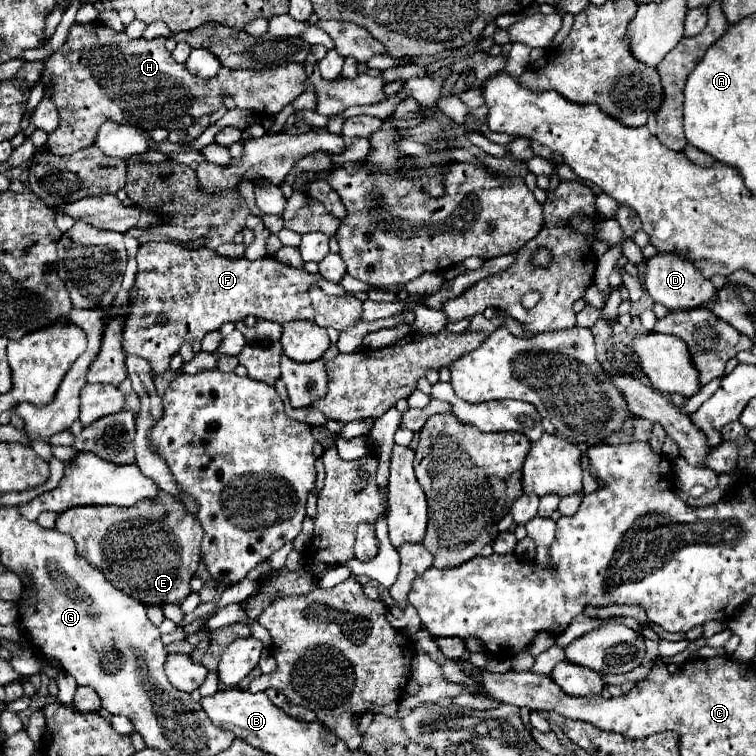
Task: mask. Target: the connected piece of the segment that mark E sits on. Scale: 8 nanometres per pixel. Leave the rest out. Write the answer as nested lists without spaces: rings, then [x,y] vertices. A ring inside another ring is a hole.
[[[161,492],[157,502],[137,506],[73,506],[59,514],[55,530],[71,534],[79,554],[85,554],[121,592],[145,606],[181,604],[191,594],[191,578],[201,562],[203,528],[181,502]]]

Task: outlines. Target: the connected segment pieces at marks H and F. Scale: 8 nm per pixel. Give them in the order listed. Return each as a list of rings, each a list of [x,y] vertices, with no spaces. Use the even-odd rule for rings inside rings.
[[[93,22],[93,24],[73,24],[69,28],[69,36],[65,44],[55,50],[49,58],[43,60],[43,70],[39,82],[43,84],[45,90],[51,92],[51,98],[59,110],[59,128],[49,134],[47,140],[47,150],[65,156],[65,154],[75,154],[81,148],[87,148],[95,142],[97,130],[105,122],[117,122],[117,124],[129,124],[137,126],[145,132],[155,130],[155,128],[165,128],[165,130],[183,130],[191,124],[195,124],[201,116],[213,114],[223,106],[223,98],[229,96],[235,100],[237,108],[247,108],[257,114],[267,114],[267,116],[277,116],[287,104],[291,104],[297,96],[305,92],[305,80],[307,74],[301,64],[287,64],[271,70],[229,70],[221,68],[217,76],[213,78],[199,78],[187,72],[185,64],[177,64],[171,58],[171,52],[165,48],[163,38],[155,40],[145,40],[145,38],[135,38],[127,40],[127,34],[115,32],[105,24]]]
[[[147,242],[139,246],[137,252],[137,280],[133,286],[133,298],[129,316],[123,328],[123,350],[127,354],[135,354],[139,358],[145,358],[151,364],[151,374],[159,376],[169,368],[171,356],[179,352],[183,342],[203,340],[207,332],[219,330],[225,322],[239,322],[247,316],[259,316],[269,322],[291,322],[291,320],[313,320],[313,304],[309,298],[309,288],[315,284],[325,294],[343,294],[343,288],[335,282],[329,282],[321,278],[321,274],[309,274],[303,268],[287,266],[271,256],[263,256],[255,262],[247,258],[223,258],[215,250],[199,248],[199,250],[187,250],[181,244],[175,242]],[[159,314],[165,314],[165,324],[161,324]]]

